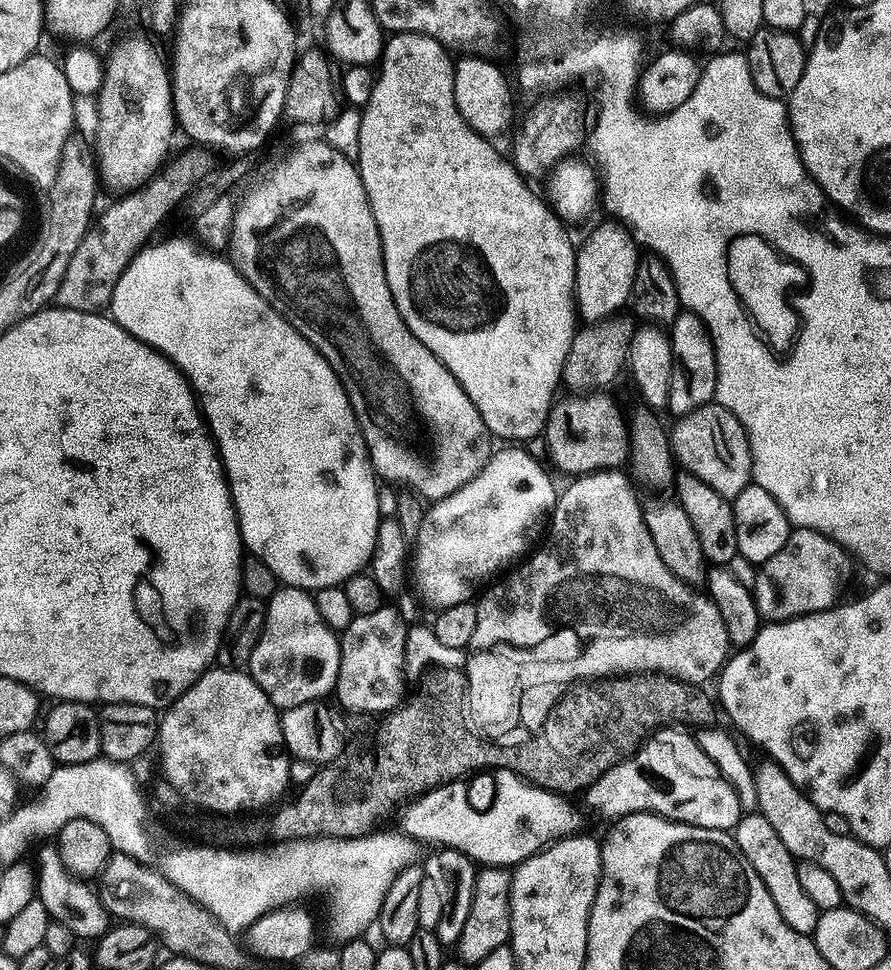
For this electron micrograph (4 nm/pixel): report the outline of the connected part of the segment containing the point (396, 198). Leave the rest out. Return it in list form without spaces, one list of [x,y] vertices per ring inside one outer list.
[[[397,32],[387,37],[384,55],[378,64],[380,72],[378,70],[375,77],[373,93],[370,94],[369,101],[363,104],[360,113],[358,158],[355,163],[360,170],[362,186],[366,186],[370,210],[378,226],[380,245],[384,251],[386,282],[398,306],[398,314],[402,314],[414,338],[418,338],[418,342],[422,342],[422,346],[433,352],[444,363],[446,370],[454,374],[462,390],[466,390],[470,402],[474,402],[478,414],[482,414],[482,422],[486,422],[493,437],[500,439],[501,436],[504,442],[527,442],[543,433],[544,425],[548,422],[548,411],[557,395],[556,387],[561,387],[562,384],[566,354],[570,354],[570,342],[578,330],[576,248],[571,238],[564,233],[565,222],[543,199],[540,201],[532,193],[532,188],[528,185],[531,183],[516,171],[511,159],[505,153],[503,156],[491,139],[476,133],[459,113],[454,98],[456,65],[453,58],[448,56],[451,56],[449,49],[429,36]]]

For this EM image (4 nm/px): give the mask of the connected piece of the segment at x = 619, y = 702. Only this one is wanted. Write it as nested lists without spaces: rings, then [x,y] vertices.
[[[621,674],[605,679],[601,684],[604,685],[600,692],[596,688],[588,688],[592,686],[573,686],[570,694],[566,694],[564,700],[558,702],[554,710],[550,710],[542,727],[531,737],[533,740],[529,744],[521,743],[515,749],[516,757],[510,761],[511,767],[529,784],[557,794],[583,793],[599,776],[606,774],[606,770],[633,755],[653,732],[669,726],[683,725],[683,720],[688,724],[696,724],[695,726],[708,726],[715,721],[712,719],[716,712],[718,716],[713,697],[711,700],[704,690],[697,690],[680,680],[659,674]]]

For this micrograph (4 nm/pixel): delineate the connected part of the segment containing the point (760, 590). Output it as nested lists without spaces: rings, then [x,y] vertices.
[[[809,528],[789,531],[786,546],[755,569],[756,581],[750,584],[761,621],[796,620],[799,616],[813,616],[833,607],[841,599],[840,583],[848,563],[848,553],[830,538]]]

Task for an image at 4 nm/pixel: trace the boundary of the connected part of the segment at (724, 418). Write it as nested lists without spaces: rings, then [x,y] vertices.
[[[719,402],[703,404],[679,417],[670,428],[671,455],[681,469],[706,482],[731,502],[752,480],[752,455],[744,427]]]

